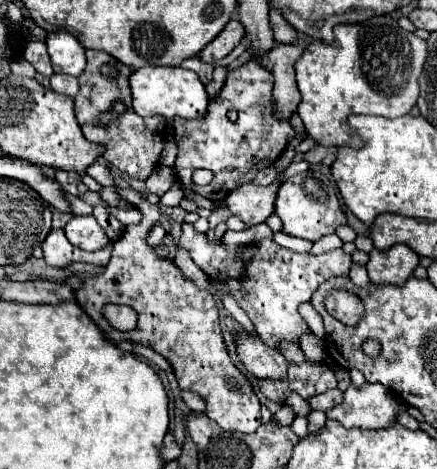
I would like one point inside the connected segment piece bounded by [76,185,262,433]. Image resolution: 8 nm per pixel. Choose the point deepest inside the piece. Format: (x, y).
(176, 318)

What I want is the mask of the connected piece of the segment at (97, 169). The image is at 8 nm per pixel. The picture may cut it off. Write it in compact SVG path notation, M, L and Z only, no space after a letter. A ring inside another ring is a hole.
M92 163L88 169L86 169L86 173L96 181L96 183L100 183L100 185L114 185L114 179L112 179L112 173L110 173L110 169L108 167L104 167L104 165L98 165L98 163Z

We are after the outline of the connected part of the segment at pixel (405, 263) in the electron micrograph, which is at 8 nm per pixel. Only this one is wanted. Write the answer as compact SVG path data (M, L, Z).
M394 245L392 249L370 251L370 261L366 263L372 283L402 285L418 267L418 255L406 245Z

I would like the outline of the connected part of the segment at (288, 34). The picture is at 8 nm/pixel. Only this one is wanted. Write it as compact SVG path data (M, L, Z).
M274 7L270 9L270 27L272 27L274 39L278 43L294 43L298 37L296 29L282 17L282 11L278 11Z

